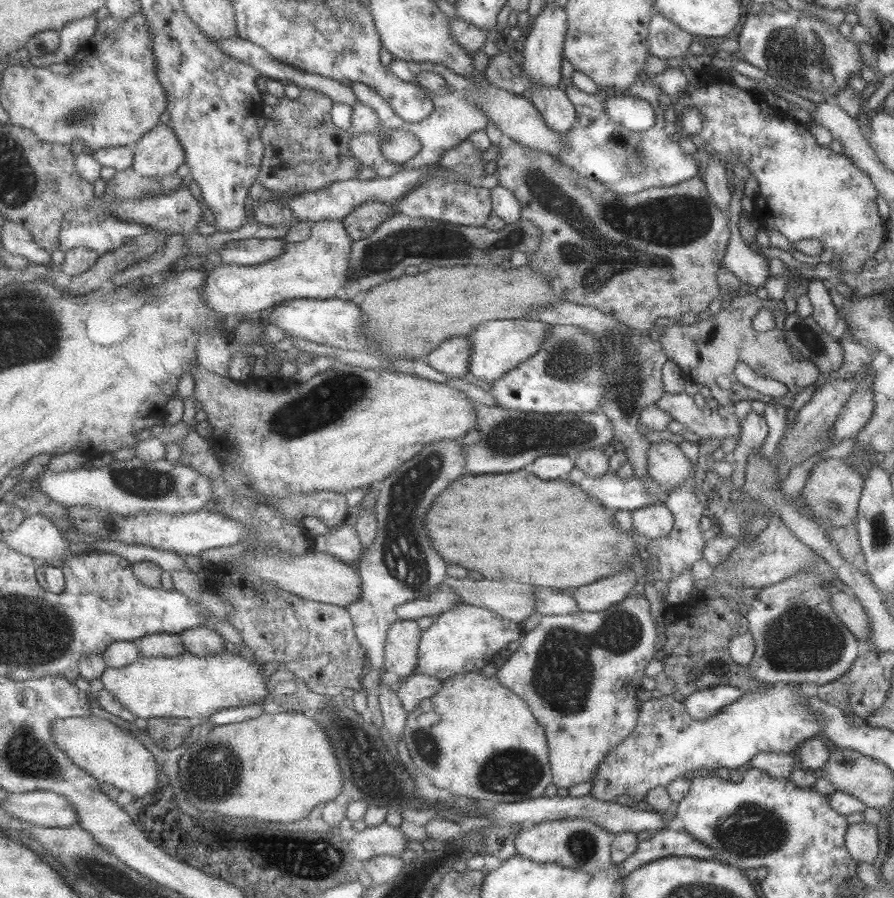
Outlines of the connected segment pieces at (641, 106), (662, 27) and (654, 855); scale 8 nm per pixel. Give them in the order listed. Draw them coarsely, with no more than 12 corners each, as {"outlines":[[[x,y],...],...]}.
{"outlines":[[[607,97],[603,112],[630,131],[651,129],[656,112],[645,99]],[[655,12],[649,47],[659,59],[684,57],[691,34]],[[661,829],[618,864],[625,876],[668,856],[713,859],[685,830]]]}

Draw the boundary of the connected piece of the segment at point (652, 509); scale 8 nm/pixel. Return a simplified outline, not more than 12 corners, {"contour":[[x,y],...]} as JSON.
{"contour":[[665,505],[632,510],[633,534],[665,536],[674,523]]}

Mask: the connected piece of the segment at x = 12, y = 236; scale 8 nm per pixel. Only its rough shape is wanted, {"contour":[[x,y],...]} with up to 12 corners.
{"contour":[[6,220],[6,251],[32,264],[51,264],[51,254],[25,226]]}

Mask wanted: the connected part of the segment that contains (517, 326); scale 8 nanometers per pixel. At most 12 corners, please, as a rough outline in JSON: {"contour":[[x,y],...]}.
{"contour":[[483,322],[469,373],[494,383],[543,348],[551,324]]}

